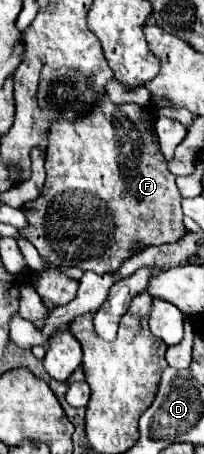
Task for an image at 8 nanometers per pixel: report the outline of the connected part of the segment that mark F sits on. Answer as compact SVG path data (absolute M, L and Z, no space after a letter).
M102 98L86 118L80 118L78 122L54 122L50 128L46 182L42 194L22 206L28 228L20 230L20 236L30 242L34 240L36 250L48 264L78 266L84 272L92 270L96 274L106 274L130 258L136 246L146 248L178 242L182 234L186 234L180 202L182 196L176 188L176 176L168 170L160 146L146 126L146 118L140 114L140 106L118 106L108 98Z

